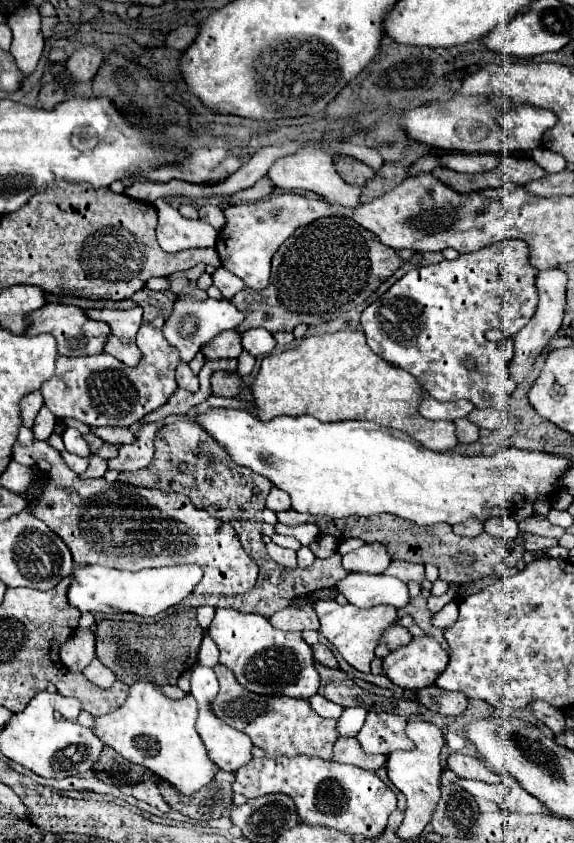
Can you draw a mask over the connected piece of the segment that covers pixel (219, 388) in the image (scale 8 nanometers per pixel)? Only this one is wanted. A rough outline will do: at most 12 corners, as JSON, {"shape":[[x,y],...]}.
{"shape":[[215,372],[211,394],[233,398],[241,390],[241,376]]}

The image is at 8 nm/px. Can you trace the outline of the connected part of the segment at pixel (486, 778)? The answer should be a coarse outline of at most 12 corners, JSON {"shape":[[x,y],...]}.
{"shape":[[451,754],[449,768],[459,778],[497,784],[503,778],[481,760]]}

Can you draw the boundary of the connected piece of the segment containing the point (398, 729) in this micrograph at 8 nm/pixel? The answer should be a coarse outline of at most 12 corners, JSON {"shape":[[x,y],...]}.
{"shape":[[371,710],[357,734],[369,754],[411,750],[407,720]]}

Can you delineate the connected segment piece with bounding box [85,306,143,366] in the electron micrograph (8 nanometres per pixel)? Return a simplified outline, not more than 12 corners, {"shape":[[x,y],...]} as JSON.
{"shape":[[141,306],[129,310],[85,310],[91,320],[109,324],[103,350],[127,366],[141,352],[135,334]]}

